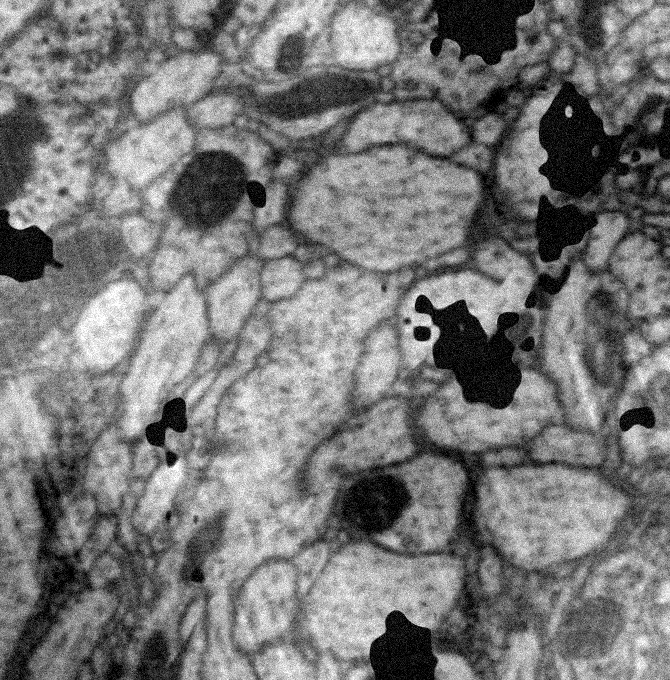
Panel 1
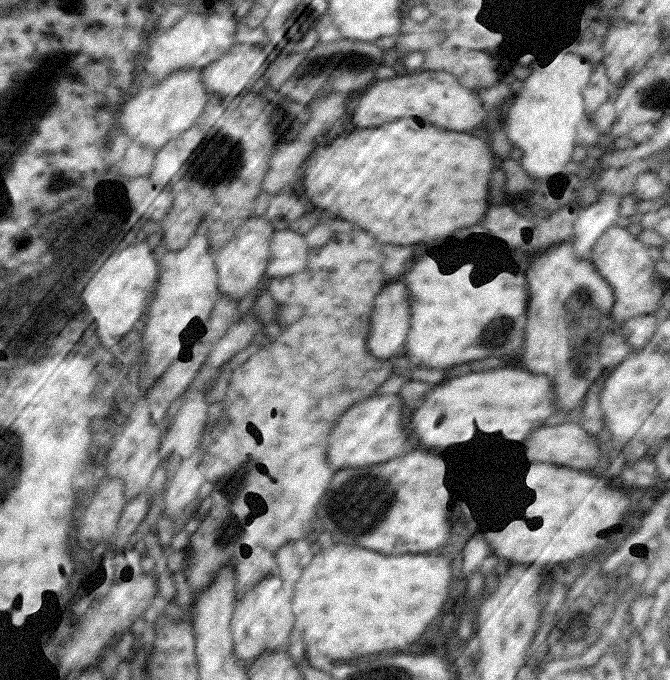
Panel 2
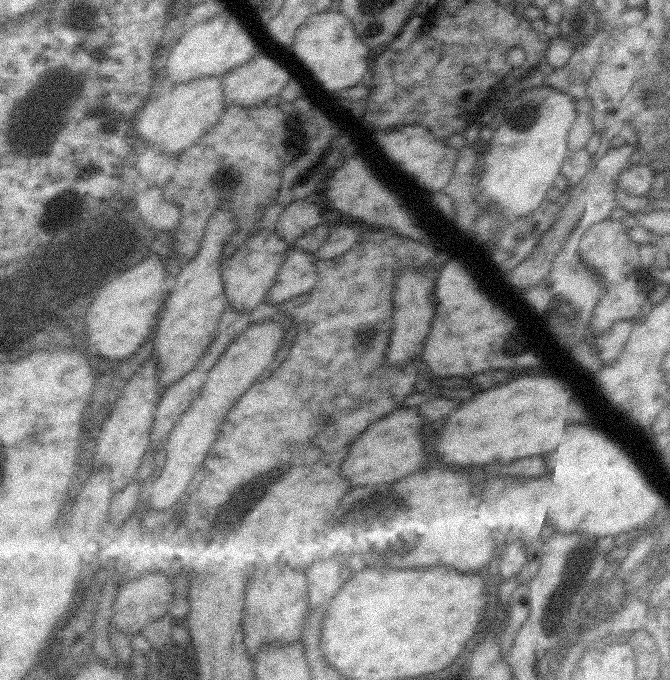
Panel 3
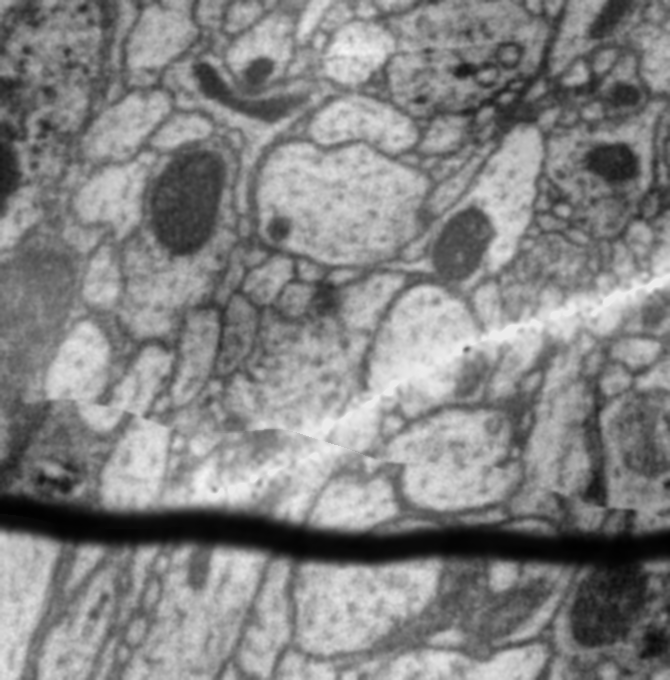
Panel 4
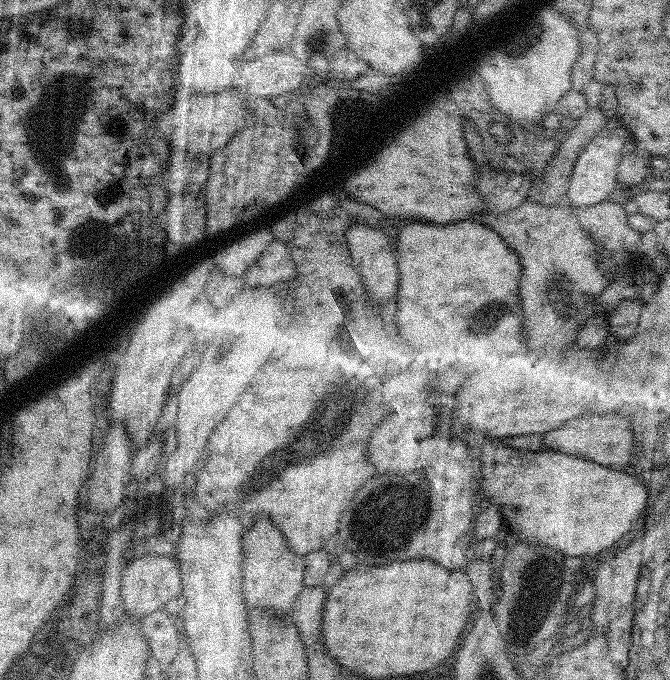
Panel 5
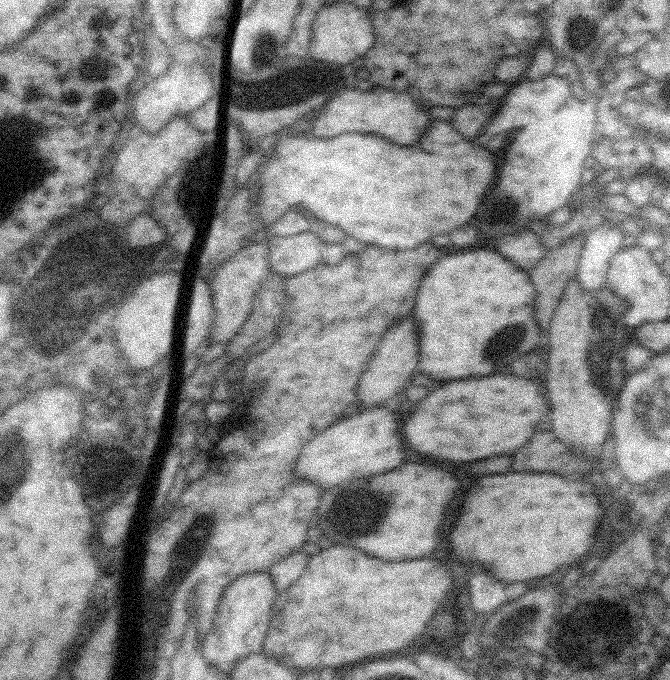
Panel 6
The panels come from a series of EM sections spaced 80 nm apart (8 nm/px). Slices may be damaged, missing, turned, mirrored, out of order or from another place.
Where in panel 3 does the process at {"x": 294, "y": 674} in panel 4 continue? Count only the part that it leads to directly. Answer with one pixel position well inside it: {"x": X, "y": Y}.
{"x": 283, "y": 679}

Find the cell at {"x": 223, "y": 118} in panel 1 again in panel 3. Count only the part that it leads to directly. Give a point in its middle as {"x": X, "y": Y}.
{"x": 263, "y": 76}

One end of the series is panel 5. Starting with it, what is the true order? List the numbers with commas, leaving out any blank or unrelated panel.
5, 3, 2, 1, 6, 4

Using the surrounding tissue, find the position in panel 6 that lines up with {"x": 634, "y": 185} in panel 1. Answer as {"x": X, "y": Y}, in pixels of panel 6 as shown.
{"x": 635, "y": 192}

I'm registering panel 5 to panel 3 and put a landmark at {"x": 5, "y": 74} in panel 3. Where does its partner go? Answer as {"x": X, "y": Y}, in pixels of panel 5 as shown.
{"x": 12, "y": 83}

